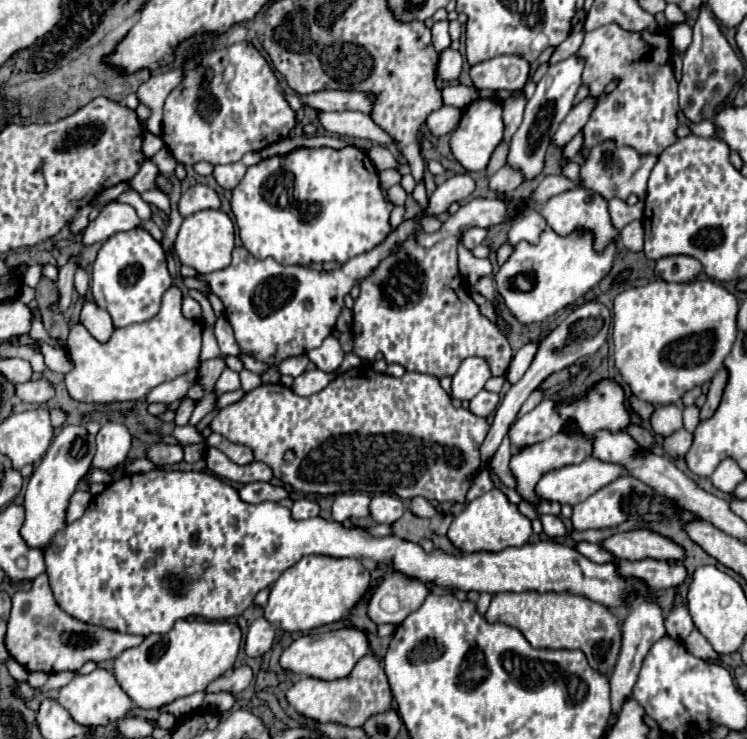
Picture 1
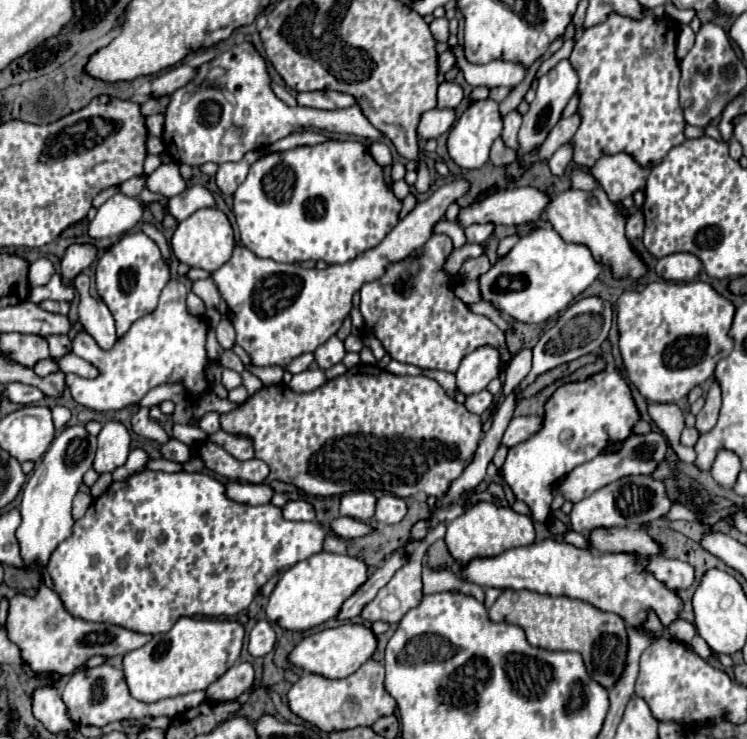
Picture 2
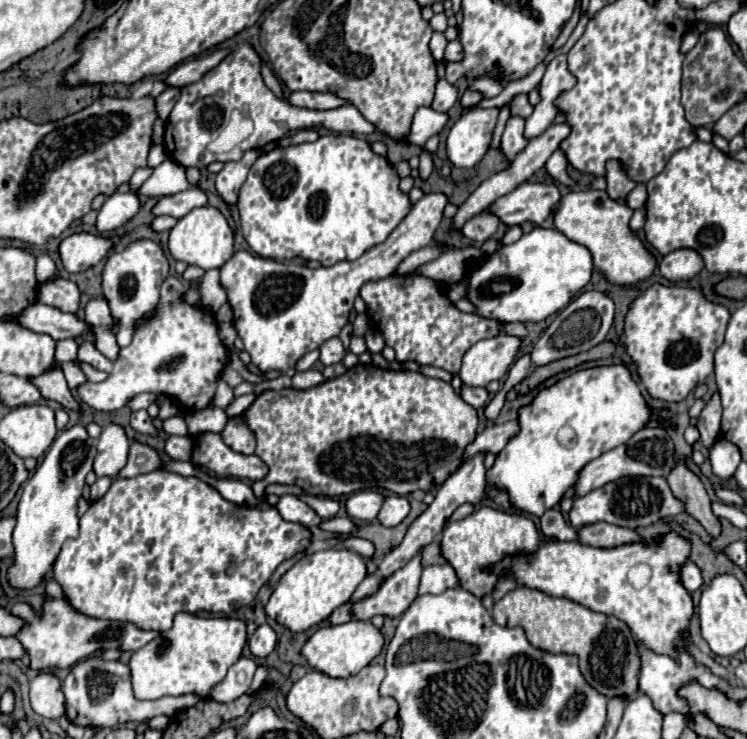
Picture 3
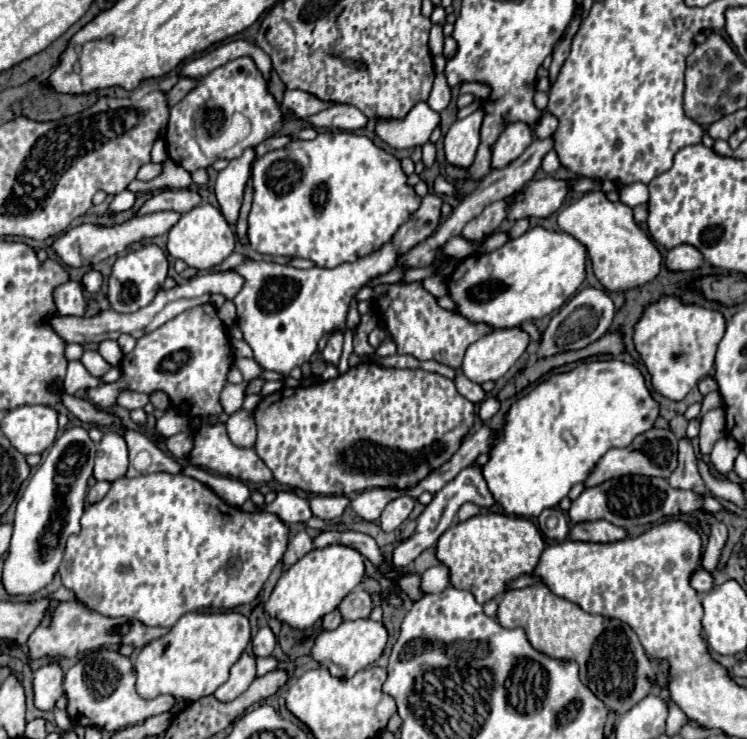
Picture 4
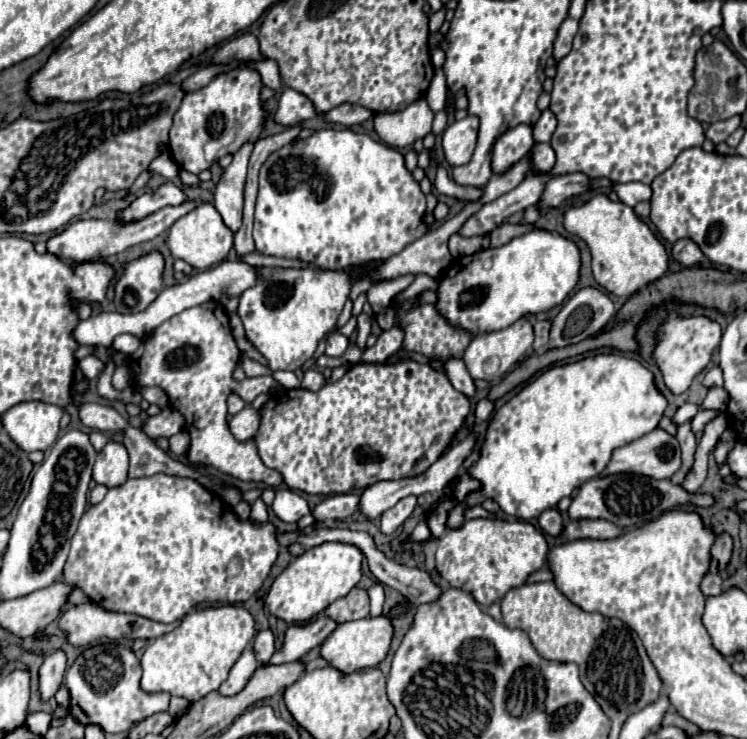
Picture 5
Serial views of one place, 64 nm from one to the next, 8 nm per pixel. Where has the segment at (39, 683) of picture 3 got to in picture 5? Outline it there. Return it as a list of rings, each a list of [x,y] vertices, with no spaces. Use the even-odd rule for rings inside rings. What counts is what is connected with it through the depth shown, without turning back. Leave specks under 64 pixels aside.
[[[56,650],[54,654],[44,658],[44,664],[40,666],[40,694],[42,700],[50,700],[58,686],[62,684],[66,670],[66,654],[64,650]]]

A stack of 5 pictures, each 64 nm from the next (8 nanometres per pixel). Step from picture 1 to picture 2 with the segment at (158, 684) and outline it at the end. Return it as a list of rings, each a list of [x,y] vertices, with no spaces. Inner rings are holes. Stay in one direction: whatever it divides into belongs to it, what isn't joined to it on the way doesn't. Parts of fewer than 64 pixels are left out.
[[[182,616],[172,630],[156,634],[146,646],[132,650],[122,660],[128,688],[140,702],[158,702],[162,698],[206,690],[240,658],[244,644],[244,626],[236,620],[190,618]]]

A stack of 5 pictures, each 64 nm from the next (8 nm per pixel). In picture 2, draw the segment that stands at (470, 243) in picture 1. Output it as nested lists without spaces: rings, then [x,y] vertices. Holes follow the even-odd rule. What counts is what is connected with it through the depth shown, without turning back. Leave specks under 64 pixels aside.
[[[486,222],[486,224],[472,224],[472,226],[466,226],[464,228],[464,234],[468,238],[468,242],[474,242],[474,244],[484,244],[494,232],[494,224],[492,222]]]

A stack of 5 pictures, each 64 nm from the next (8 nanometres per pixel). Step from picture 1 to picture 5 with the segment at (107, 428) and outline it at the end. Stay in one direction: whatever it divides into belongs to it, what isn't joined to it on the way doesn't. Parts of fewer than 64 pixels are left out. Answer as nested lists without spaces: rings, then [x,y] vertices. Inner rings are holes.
[[[108,440],[108,444],[98,454],[98,460],[94,464],[94,480],[96,484],[112,488],[122,486],[126,478],[128,478],[128,452],[122,444]]]

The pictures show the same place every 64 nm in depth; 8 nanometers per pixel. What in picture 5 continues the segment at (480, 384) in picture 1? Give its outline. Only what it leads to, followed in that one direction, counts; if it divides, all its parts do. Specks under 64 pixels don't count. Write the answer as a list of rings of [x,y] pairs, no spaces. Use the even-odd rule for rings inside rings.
[[[530,314],[522,316],[520,320],[516,320],[512,326],[504,328],[504,330],[498,330],[498,332],[488,332],[488,334],[478,334],[466,348],[464,352],[464,362],[468,366],[468,372],[470,376],[476,380],[494,380],[494,378],[500,378],[504,376],[512,364],[516,364],[524,354],[526,350],[532,346],[534,342],[534,328],[532,328],[532,322],[530,322]]]

